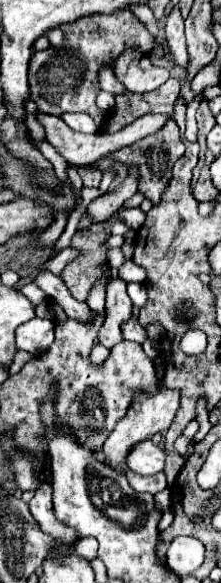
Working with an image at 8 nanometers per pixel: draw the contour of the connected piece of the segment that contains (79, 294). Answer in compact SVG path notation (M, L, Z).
M100 227L90 229L90 231L82 231L82 233L78 231L78 233L72 237L70 247L76 249L76 251L80 251L80 255L78 255L74 261L70 261L70 263L64 267L64 271L60 273L60 277L64 279L68 291L70 291L70 293L74 295L74 299L78 299L78 301L86 301L86 299L88 299L88 295L90 295L90 291L92 291L92 287L94 287L96 281L106 279L106 283L108 283L108 281L112 279L112 275L104 275L104 271L102 271L102 267L108 263L108 247L106 247L108 233L106 233L106 231L98 231L98 229L100 229Z

